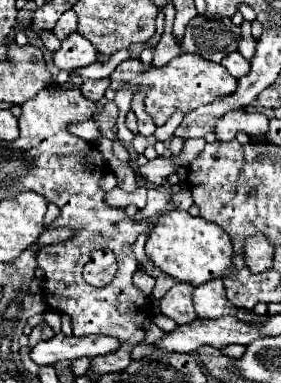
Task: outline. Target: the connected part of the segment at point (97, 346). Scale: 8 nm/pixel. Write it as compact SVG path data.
M58 333L54 339L46 343L38 343L38 347L32 349L30 357L36 365L54 365L62 359L80 359L80 357L100 357L114 353L122 345L120 339L104 337L104 335L64 335Z

